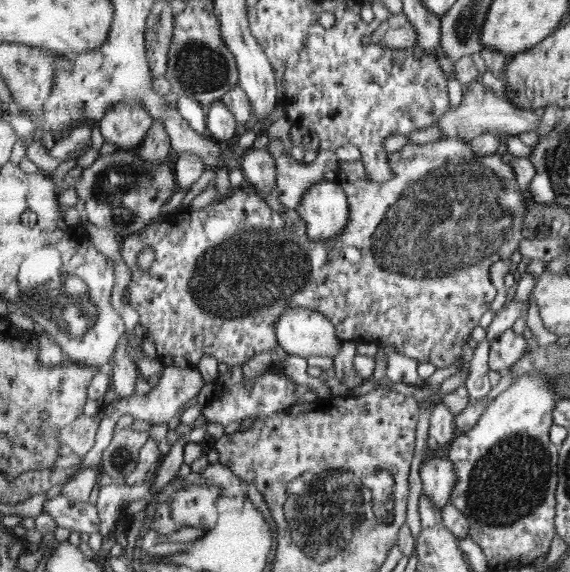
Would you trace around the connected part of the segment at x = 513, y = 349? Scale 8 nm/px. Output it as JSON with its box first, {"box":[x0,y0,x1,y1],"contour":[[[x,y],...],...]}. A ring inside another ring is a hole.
{"box":[488,328,527,371],"contour":[[[507,328],[495,340],[491,340],[488,352],[488,364],[497,371],[506,371],[525,354],[527,341],[523,334],[515,334],[513,328]]]}

